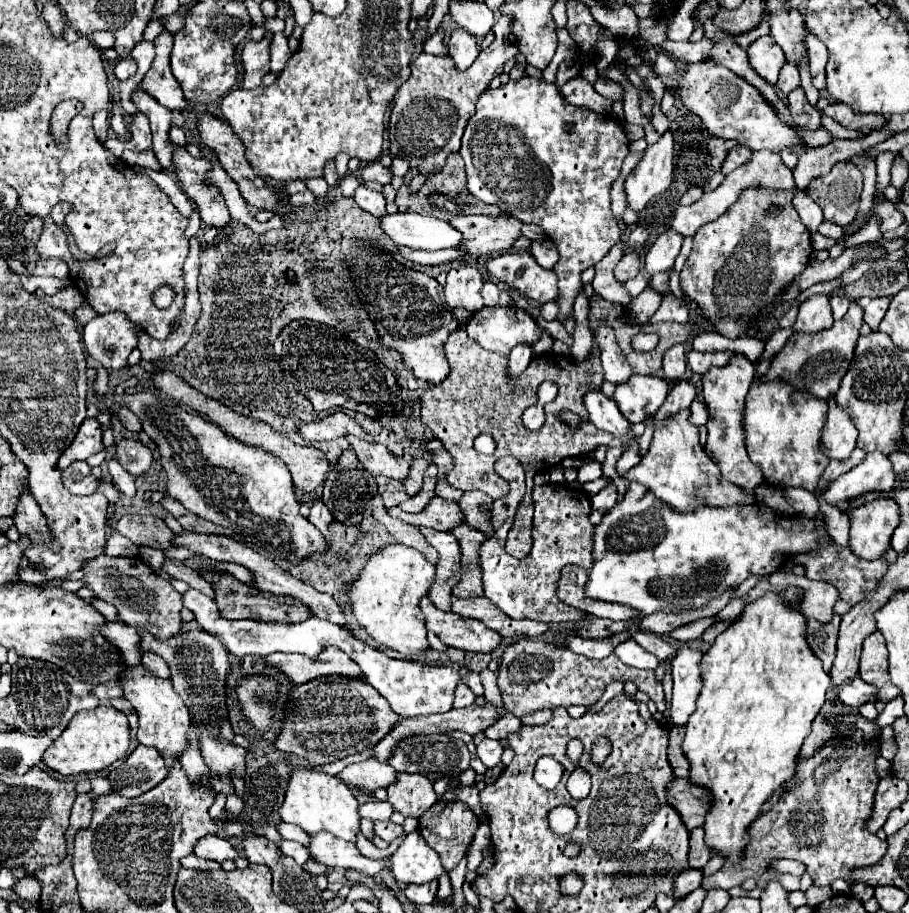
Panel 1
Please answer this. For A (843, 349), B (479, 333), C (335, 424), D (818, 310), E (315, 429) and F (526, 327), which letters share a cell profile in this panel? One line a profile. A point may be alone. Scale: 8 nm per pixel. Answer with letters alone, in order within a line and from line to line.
A
B F
C E
D

